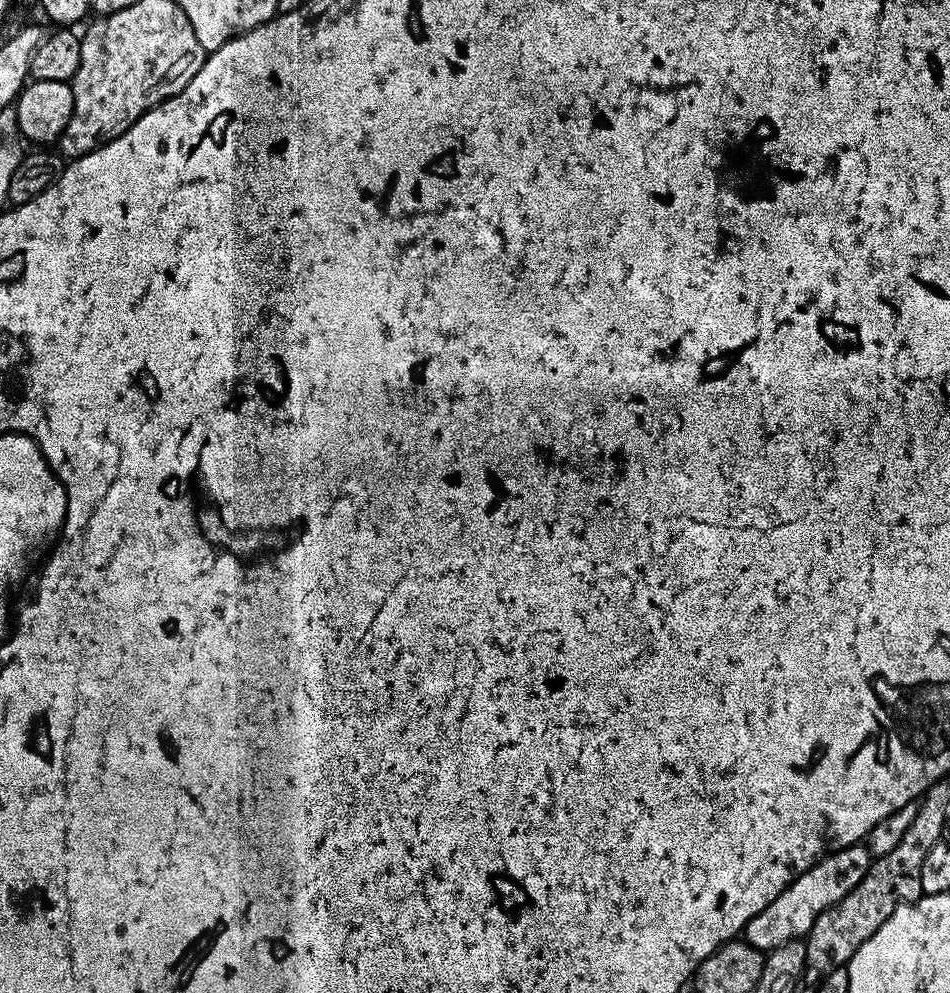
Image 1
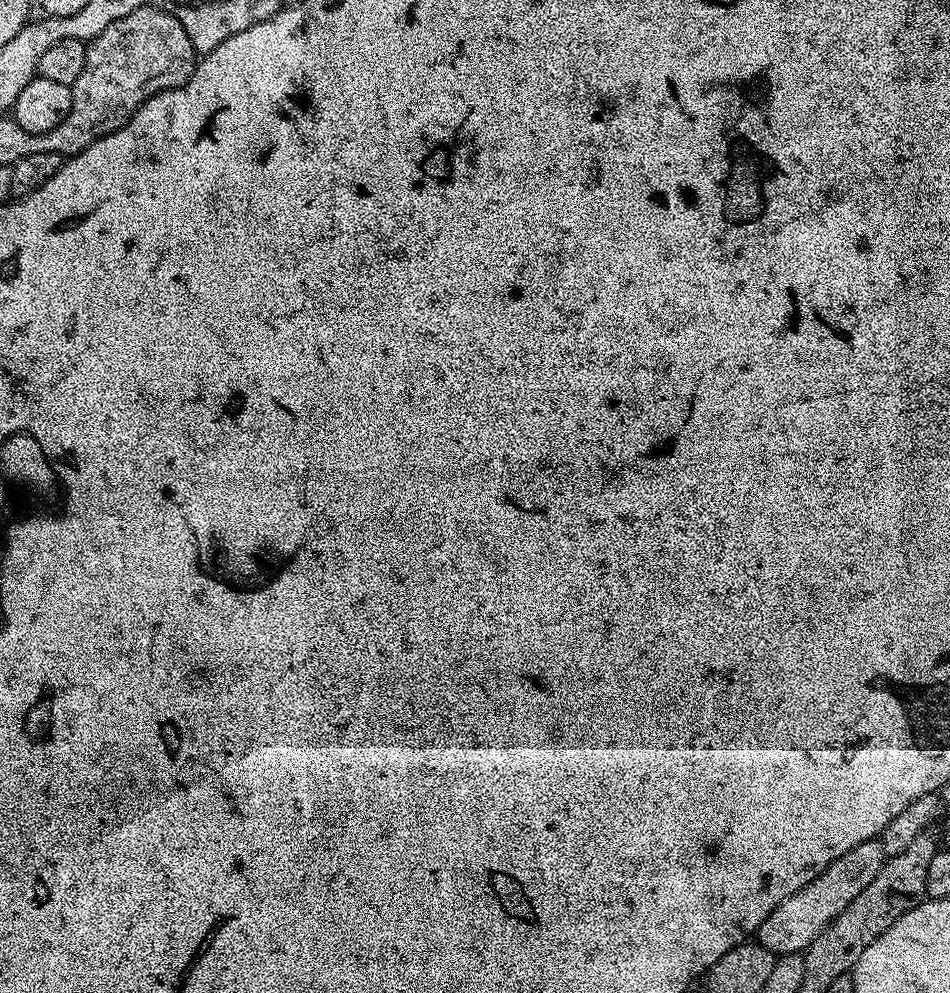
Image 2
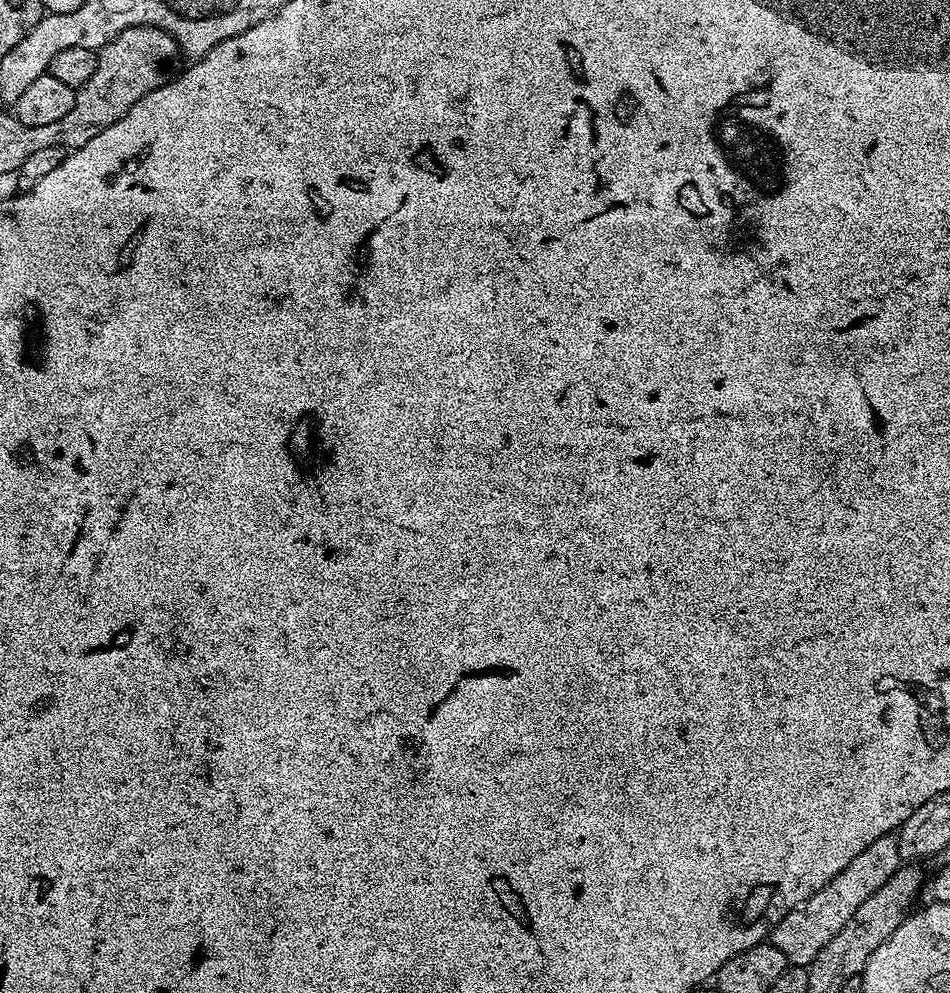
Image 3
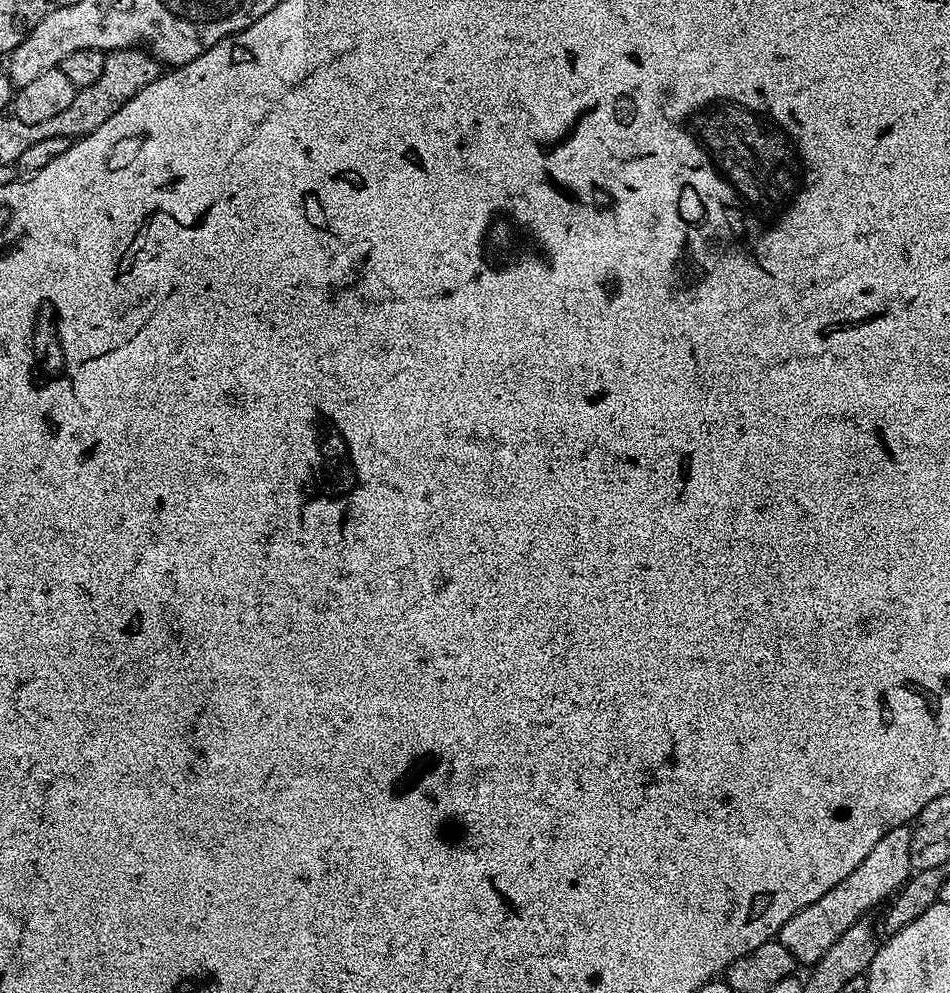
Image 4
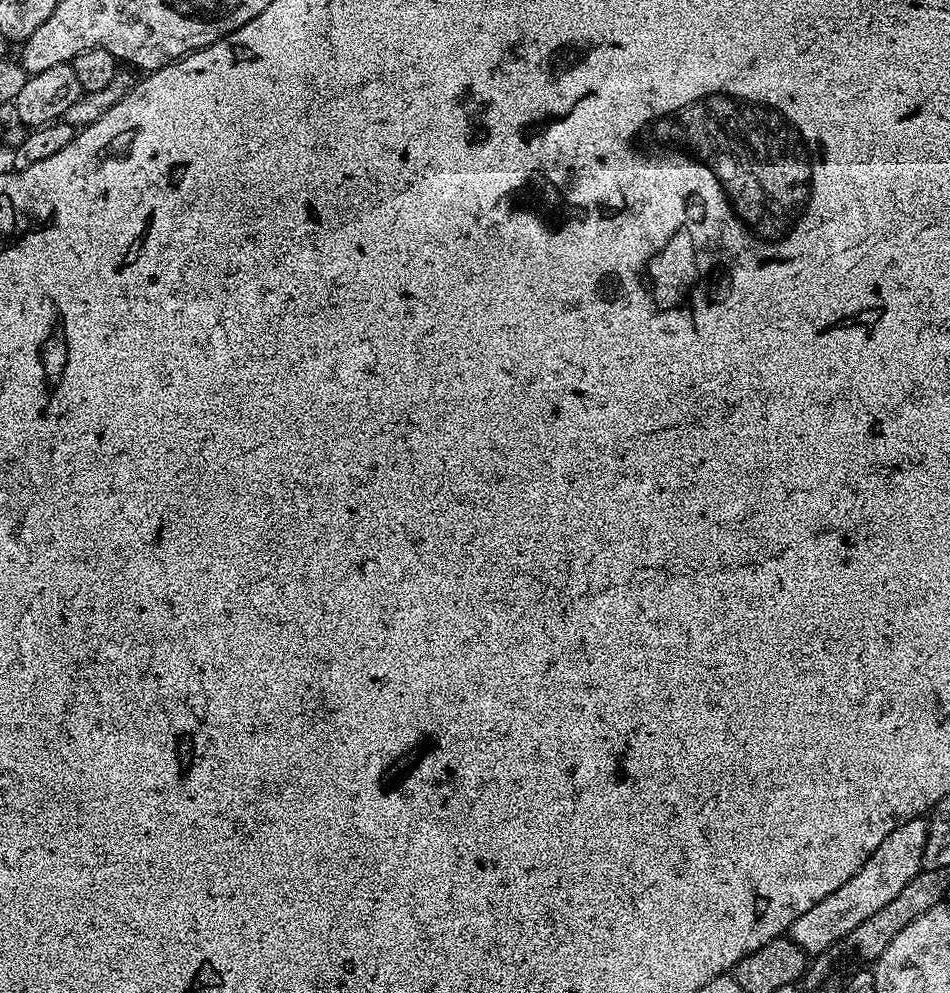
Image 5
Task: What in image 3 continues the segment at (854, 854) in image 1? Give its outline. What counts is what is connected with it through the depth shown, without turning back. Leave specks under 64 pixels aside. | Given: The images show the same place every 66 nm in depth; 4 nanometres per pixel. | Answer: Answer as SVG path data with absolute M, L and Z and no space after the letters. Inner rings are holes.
M895 835L878 838L878 842L866 846L866 850L862 850L862 854L858 854L858 858L850 862L850 866L830 878L830 882L826 882L826 886L822 886L818 894L806 898L806 902L802 902L797 908L791 908L772 928L771 944L782 950L789 965L807 968L818 956L818 950L822 950L822 946L826 946L826 942L830 942L830 938L834 938L834 934L838 934L838 930L842 930L842 926L850 922L854 910L858 910L858 906L862 906L862 902L866 902L866 898L870 898L874 890L881 888L886 878L890 878L901 866Z

